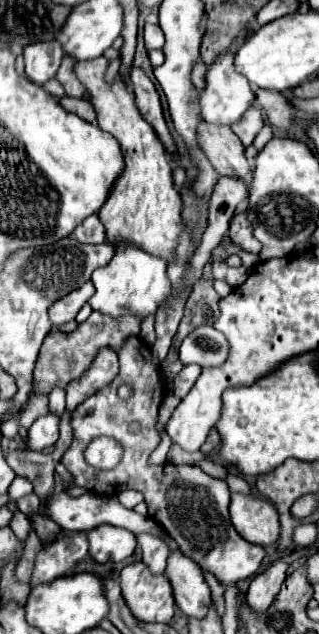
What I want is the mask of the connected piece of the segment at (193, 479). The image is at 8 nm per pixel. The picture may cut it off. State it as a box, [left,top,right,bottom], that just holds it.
[61,337,265,585]

